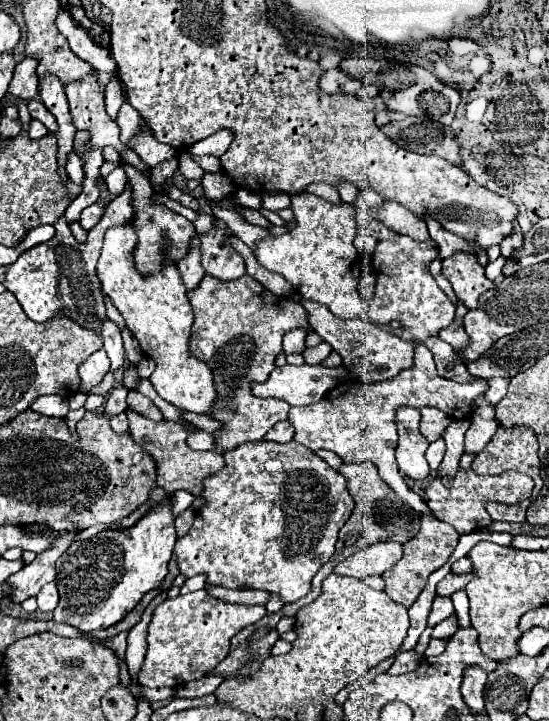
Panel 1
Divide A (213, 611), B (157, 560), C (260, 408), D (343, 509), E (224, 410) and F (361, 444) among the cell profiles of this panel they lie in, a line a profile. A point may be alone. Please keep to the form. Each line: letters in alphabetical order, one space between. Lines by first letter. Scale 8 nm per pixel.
A
B
C E
D
F

